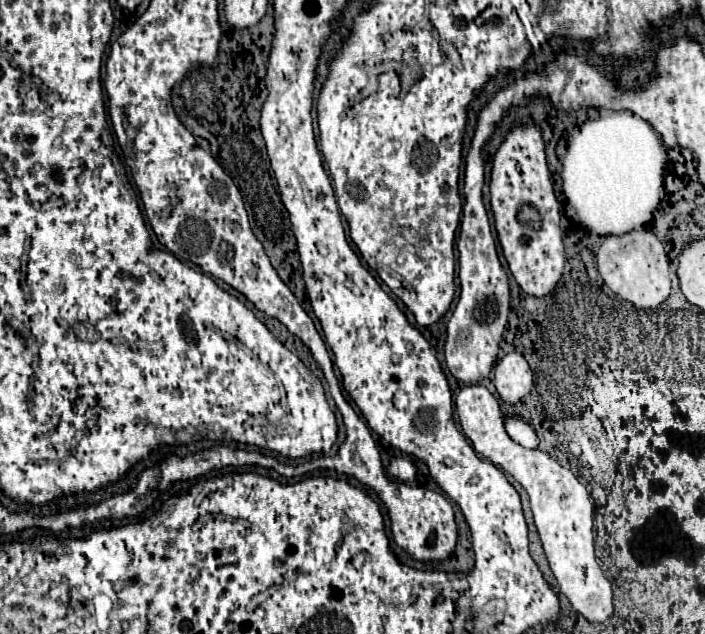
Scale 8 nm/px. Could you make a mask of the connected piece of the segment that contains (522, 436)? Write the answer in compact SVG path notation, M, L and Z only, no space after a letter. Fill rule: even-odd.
M520 415L504 417L504 427L506 427L506 433L510 435L510 439L520 443L522 447L536 449L540 445L540 439L538 439L536 431L532 429L532 425L528 423L528 419L524 419Z

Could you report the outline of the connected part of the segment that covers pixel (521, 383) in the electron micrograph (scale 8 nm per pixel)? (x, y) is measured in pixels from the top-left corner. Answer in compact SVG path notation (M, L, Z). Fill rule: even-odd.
M508 353L494 367L494 381L500 397L514 405L528 395L534 385L534 375L528 361L520 353Z

